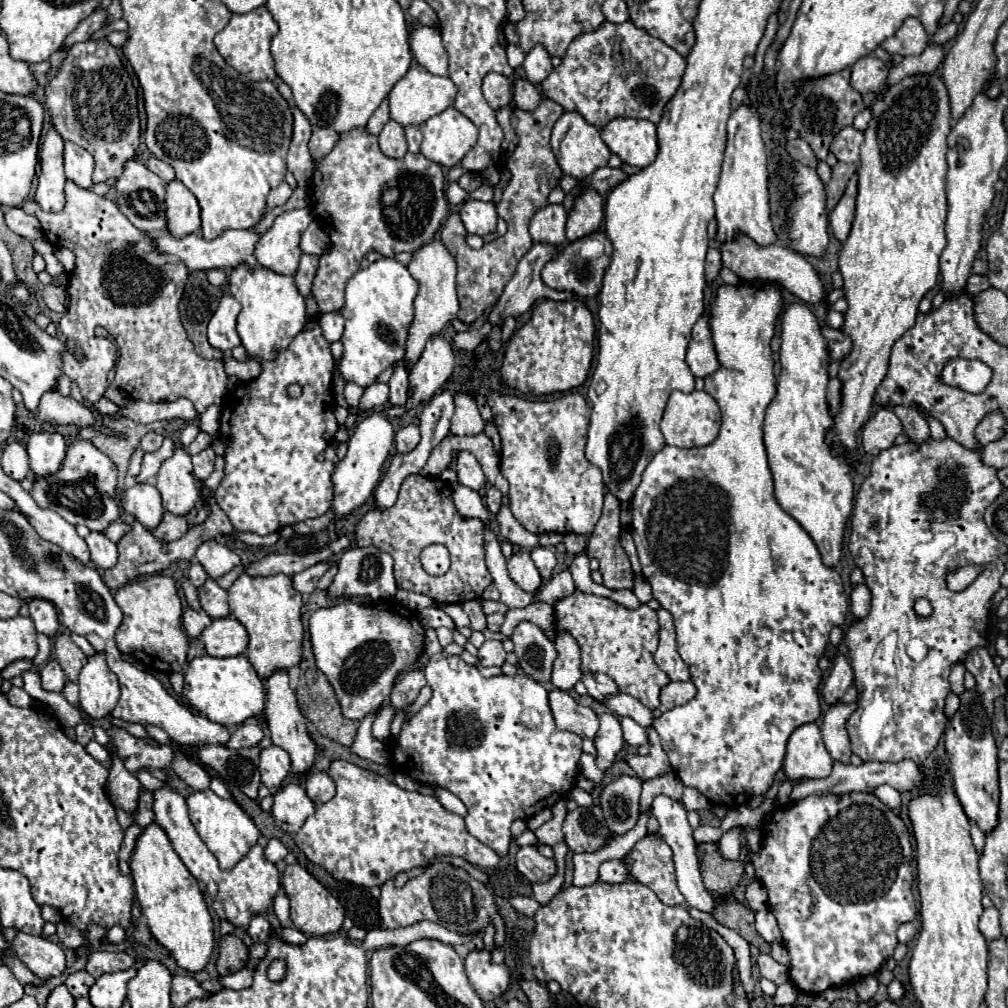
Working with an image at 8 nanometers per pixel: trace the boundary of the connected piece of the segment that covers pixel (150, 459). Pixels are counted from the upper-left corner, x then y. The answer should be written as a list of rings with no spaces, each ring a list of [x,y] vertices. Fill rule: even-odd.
[[[166,437],[164,443],[162,443],[162,447],[160,447],[156,453],[144,453],[142,471],[140,471],[140,475],[136,477],[136,481],[148,481],[150,477],[154,477],[154,475],[158,473],[160,465],[162,465],[168,457],[172,457],[174,451],[176,451],[176,443],[174,443],[174,439]]]

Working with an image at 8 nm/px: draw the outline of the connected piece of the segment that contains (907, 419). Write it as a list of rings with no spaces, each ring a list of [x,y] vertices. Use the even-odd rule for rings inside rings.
[[[896,405],[892,407],[892,411],[900,417],[902,425],[904,425],[904,433],[914,439],[914,441],[924,441],[930,435],[928,429],[928,421],[918,413],[918,409],[908,407],[908,405]]]

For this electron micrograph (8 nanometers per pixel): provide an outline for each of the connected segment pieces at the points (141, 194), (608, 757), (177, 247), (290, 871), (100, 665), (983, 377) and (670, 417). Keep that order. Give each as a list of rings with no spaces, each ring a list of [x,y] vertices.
[[[130,159],[124,167],[124,173],[116,181],[118,191],[118,207],[120,211],[130,219],[134,227],[138,227],[144,233],[152,231],[168,231],[166,225],[166,205],[164,205],[164,191],[166,181],[160,179],[156,173],[152,173],[146,165],[142,165],[136,159]]]
[[[612,713],[600,715],[600,729],[596,731],[594,745],[596,745],[598,769],[602,769],[602,771],[610,769],[612,763],[618,759],[618,753],[624,747],[622,727],[620,727],[620,719],[616,715],[612,715]]]
[[[226,231],[214,241],[206,241],[204,237],[198,237],[194,233],[186,237],[172,237],[170,233],[162,233],[152,237],[152,243],[158,253],[168,253],[180,257],[184,265],[190,271],[210,271],[210,269],[236,269],[238,265],[248,265],[248,269],[254,269],[258,263],[254,259],[254,245],[258,241],[258,235],[252,231]]]
[[[288,865],[282,875],[282,885],[290,899],[290,919],[298,931],[302,931],[304,935],[330,935],[340,931],[344,923],[344,907],[304,867]]]
[[[94,653],[88,663],[80,669],[80,707],[90,717],[106,717],[118,697],[118,677],[108,669],[106,653]]]
[[[952,359],[944,365],[940,379],[946,385],[958,387],[968,393],[982,393],[992,379],[992,371],[982,361],[968,359]]]
[[[674,391],[668,399],[668,405],[664,409],[664,417],[662,417],[662,435],[666,439],[668,445],[674,447],[702,447],[712,443],[718,437],[720,431],[720,407],[716,405],[716,401],[706,393],[706,391],[692,391],[692,393],[682,393],[682,391]]]

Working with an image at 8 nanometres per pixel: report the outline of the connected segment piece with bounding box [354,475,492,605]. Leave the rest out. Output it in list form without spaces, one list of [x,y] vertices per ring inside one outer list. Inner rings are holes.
[[[408,475],[402,481],[398,501],[392,507],[372,509],[358,521],[354,543],[358,547],[374,545],[386,549],[394,557],[394,577],[398,587],[428,595],[438,605],[480,599],[482,591],[492,583],[484,555],[484,523],[458,513],[452,501],[452,485],[440,477]],[[432,543],[442,543],[450,551],[452,565],[442,577],[422,573],[418,555]]]

